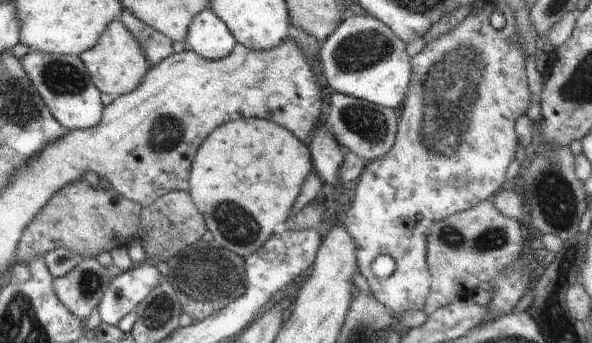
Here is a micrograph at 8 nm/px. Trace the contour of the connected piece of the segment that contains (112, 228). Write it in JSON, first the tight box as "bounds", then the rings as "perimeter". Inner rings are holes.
{"bounds":[16,180,140,266],"perimeter":[[[86,180],[66,185],[54,194],[47,202],[46,208],[24,229],[16,253],[16,262],[26,266],[25,263],[34,257],[44,257],[46,252],[30,252],[30,246],[46,246],[46,238],[54,242],[54,248],[64,247],[83,257],[94,256],[102,250],[108,252],[116,247],[126,247],[126,244],[129,244],[128,238],[134,239],[134,234],[140,226],[140,215],[139,204],[124,198],[113,189],[96,190]],[[30,229],[36,230],[32,236]],[[76,240],[82,246],[76,246]]]}

